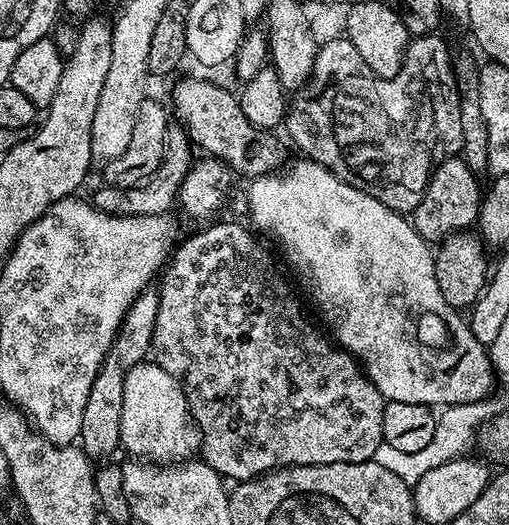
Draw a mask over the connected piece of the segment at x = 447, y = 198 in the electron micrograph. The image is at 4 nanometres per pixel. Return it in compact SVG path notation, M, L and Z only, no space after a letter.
M449 158L439 164L424 194L420 198L420 206L412 213L414 229L427 242L441 242L455 232L467 231L477 221L481 210L483 189L478 189L479 177L461 158Z

